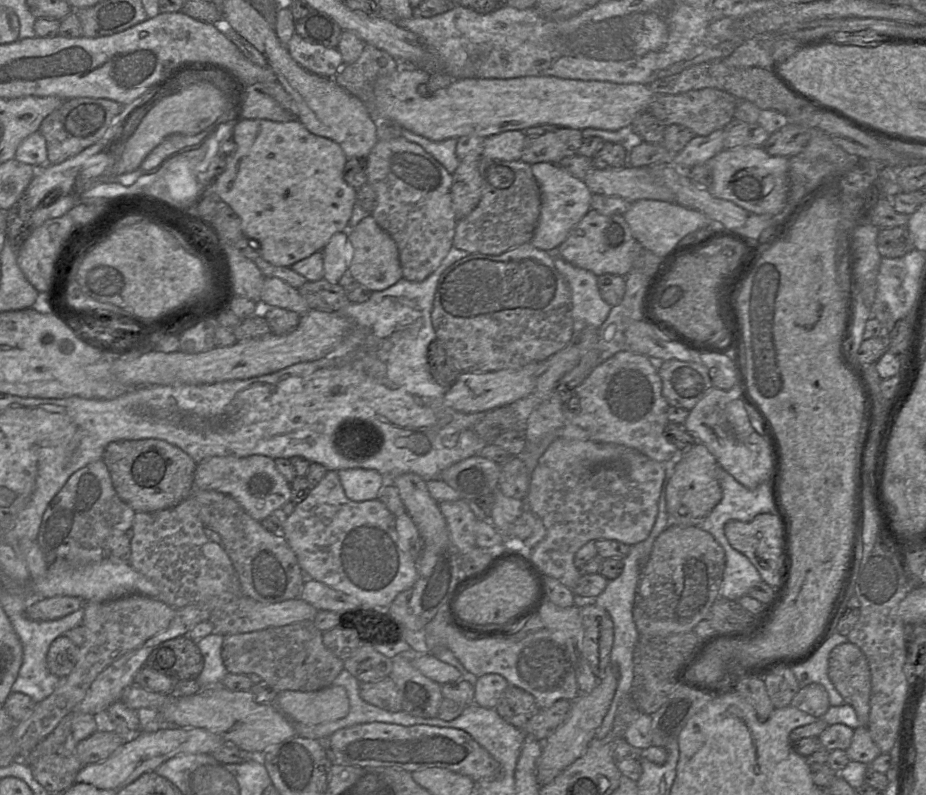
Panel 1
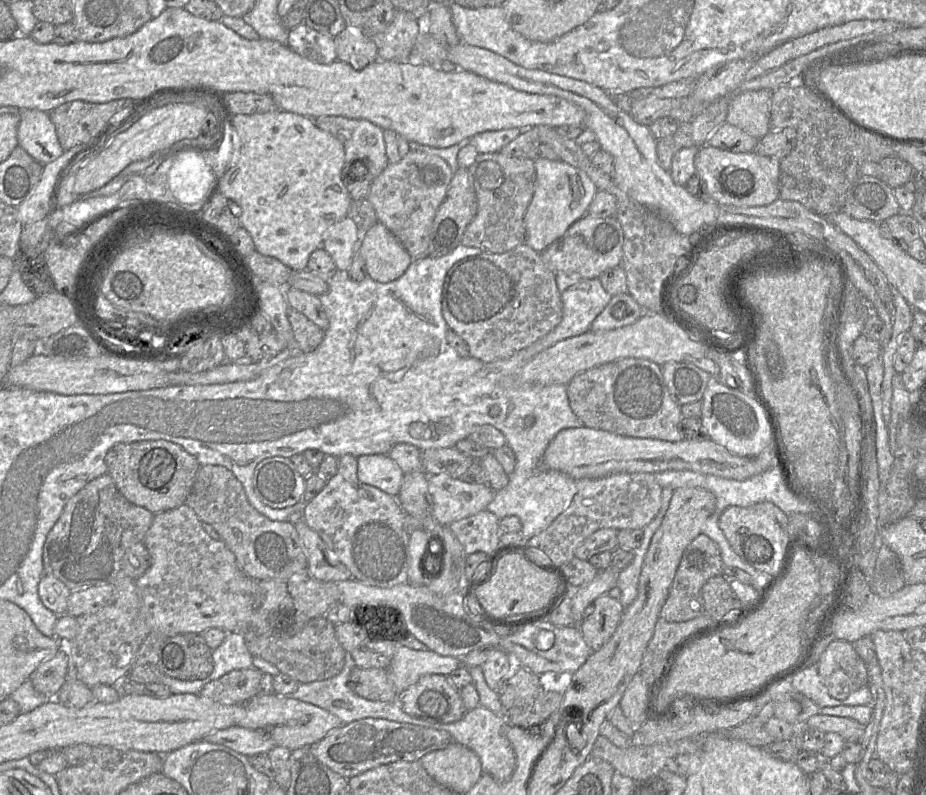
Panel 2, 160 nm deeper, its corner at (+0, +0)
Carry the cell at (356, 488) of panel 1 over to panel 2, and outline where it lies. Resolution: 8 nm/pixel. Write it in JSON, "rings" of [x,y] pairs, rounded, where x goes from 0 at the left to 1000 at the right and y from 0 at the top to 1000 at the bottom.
{"rings":[[[419,571],[392,572],[386,581],[386,599],[391,608],[430,623],[437,596]]]}

